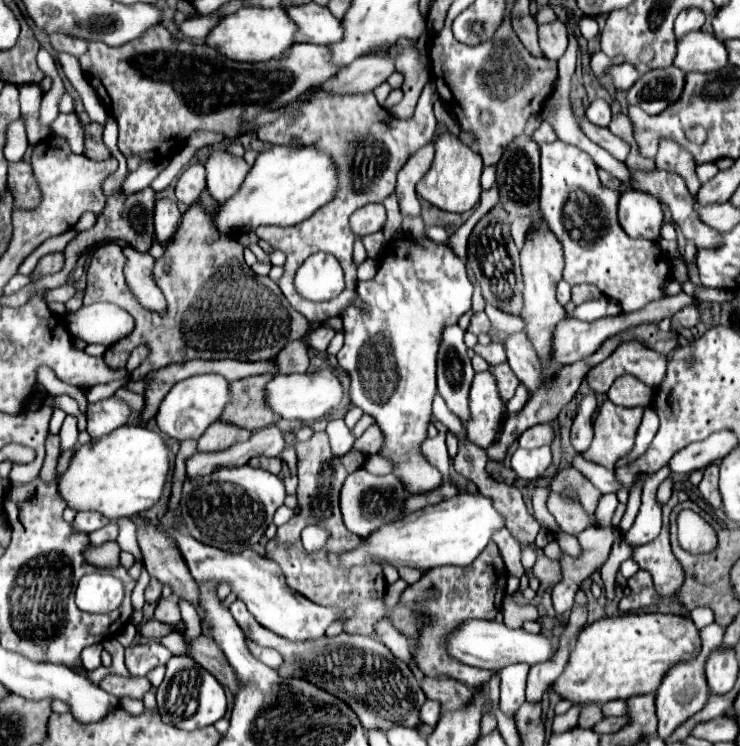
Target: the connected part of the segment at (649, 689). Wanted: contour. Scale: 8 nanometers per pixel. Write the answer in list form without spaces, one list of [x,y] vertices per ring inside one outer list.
[[[622,614],[600,618],[578,634],[564,672],[552,682],[552,690],[572,704],[604,704],[652,694],[664,672],[684,660],[684,654],[700,650],[700,636],[694,622],[674,614]]]

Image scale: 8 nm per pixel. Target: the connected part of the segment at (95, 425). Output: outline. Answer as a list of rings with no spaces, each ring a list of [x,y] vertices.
[[[106,398],[96,404],[86,406],[86,418],[88,418],[88,434],[92,438],[98,438],[102,434],[108,434],[116,430],[118,426],[126,424],[130,414],[130,408],[118,400],[118,398]]]

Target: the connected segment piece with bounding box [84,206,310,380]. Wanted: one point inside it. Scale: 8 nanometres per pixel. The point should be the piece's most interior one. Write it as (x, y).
(216, 307)

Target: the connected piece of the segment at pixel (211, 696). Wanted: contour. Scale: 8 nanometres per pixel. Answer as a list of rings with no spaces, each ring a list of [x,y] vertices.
[[[172,656],[166,664],[166,678],[158,686],[156,700],[158,700],[158,712],[162,716],[162,722],[172,724],[180,730],[196,730],[214,724],[226,714],[226,694],[220,682],[206,672],[196,660],[190,656]]]

